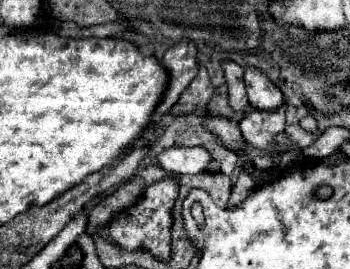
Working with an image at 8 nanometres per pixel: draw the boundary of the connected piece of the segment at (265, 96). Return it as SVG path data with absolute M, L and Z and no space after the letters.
M244 69L244 71L246 71L244 73L246 93L252 107L272 111L282 105L284 95L280 93L280 89L276 89L276 85L272 85L272 81L268 81L268 77L264 77L264 73L260 73L260 69Z

